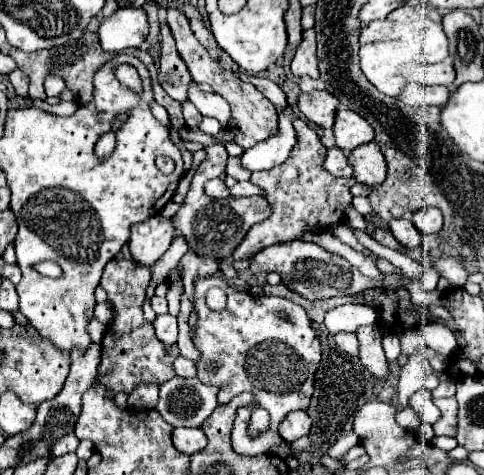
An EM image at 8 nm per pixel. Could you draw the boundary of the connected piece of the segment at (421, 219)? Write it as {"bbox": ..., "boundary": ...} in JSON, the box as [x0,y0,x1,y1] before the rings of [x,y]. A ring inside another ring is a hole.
{"bbox":[414,207,442,235],"boundary":[[[424,207],[414,213],[414,223],[424,235],[438,233],[442,229],[442,213],[436,207]]]}

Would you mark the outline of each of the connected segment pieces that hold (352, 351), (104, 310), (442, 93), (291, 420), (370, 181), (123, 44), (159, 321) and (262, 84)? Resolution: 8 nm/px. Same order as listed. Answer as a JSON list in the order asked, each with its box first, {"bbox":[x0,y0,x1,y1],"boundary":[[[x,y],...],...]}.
[{"bbox":[334,331,358,357],"boundary":[[[340,331],[340,333],[334,335],[334,341],[336,341],[336,345],[338,345],[342,351],[346,351],[346,353],[352,355],[352,357],[358,357],[358,339],[356,339],[354,333]]]},{"bbox":[94,303,114,323],"boundary":[[[98,303],[96,307],[94,307],[94,315],[102,321],[102,323],[110,323],[112,321],[112,315],[114,315],[114,311],[112,311],[112,307],[108,305],[108,303]]]},{"bbox":[398,83,450,107],"boundary":[[[410,83],[398,97],[402,103],[412,105],[412,107],[426,107],[426,105],[438,105],[442,107],[448,101],[450,89],[440,85],[440,87],[428,87],[428,85],[418,85]]]},{"bbox":[280,411,312,443],"boundary":[[[294,411],[280,425],[280,435],[284,437],[286,443],[294,443],[296,439],[308,435],[310,427],[312,427],[312,423],[310,423],[310,417],[306,415],[306,411]]]},{"bbox":[348,143,386,185],"boundary":[[[366,143],[356,147],[348,155],[348,163],[354,169],[354,177],[364,185],[380,185],[386,179],[386,159],[378,143]]]},{"bbox":[98,9,148,53],"boundary":[[[118,9],[102,21],[98,35],[104,51],[120,53],[128,47],[140,47],[148,37],[148,15],[144,9]]]},{"bbox":[154,315,178,343],"boundary":[[[158,315],[154,321],[156,327],[156,335],[162,343],[176,343],[178,337],[178,327],[176,327],[176,317],[172,315]]]},{"bbox":[246,75,288,113],"boundary":[[[246,75],[246,81],[252,83],[266,99],[270,99],[274,103],[274,107],[276,107],[278,113],[286,109],[286,105],[288,105],[286,103],[286,95],[284,95],[284,91],[274,81],[270,81],[266,77],[254,77],[254,75]]]}]

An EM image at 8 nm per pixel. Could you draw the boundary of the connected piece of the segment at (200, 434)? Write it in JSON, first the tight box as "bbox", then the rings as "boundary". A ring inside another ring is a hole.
{"bbox":[174,429,206,455],"boundary":[[[174,429],[174,447],[186,455],[198,453],[206,447],[206,435],[202,429]]]}

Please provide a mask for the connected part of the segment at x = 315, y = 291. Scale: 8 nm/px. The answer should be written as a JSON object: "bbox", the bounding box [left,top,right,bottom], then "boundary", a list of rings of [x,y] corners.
{"bbox":[250,241,376,299],"boundary":[[[288,241],[288,243],[278,243],[272,247],[264,247],[262,251],[256,253],[250,271],[276,271],[282,277],[282,283],[300,293],[306,299],[328,299],[328,297],[340,297],[340,295],[358,295],[364,289],[374,289],[376,281],[364,277],[356,267],[352,267],[346,259],[340,255],[334,255],[326,249],[322,249],[316,243],[306,243],[306,241]]]}

